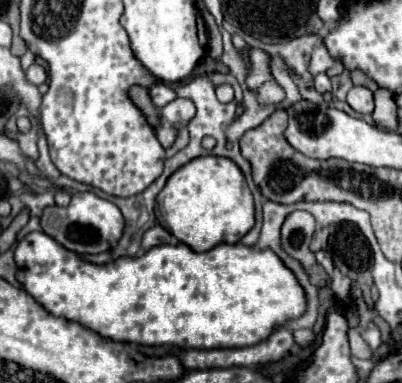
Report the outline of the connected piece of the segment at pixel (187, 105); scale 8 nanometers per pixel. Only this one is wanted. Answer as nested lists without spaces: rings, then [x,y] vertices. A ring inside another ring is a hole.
[[[176,98],[170,104],[166,104],[160,110],[162,126],[156,128],[156,136],[158,136],[160,144],[168,150],[178,136],[178,128],[186,126],[194,116],[196,116],[196,106],[188,98]]]

